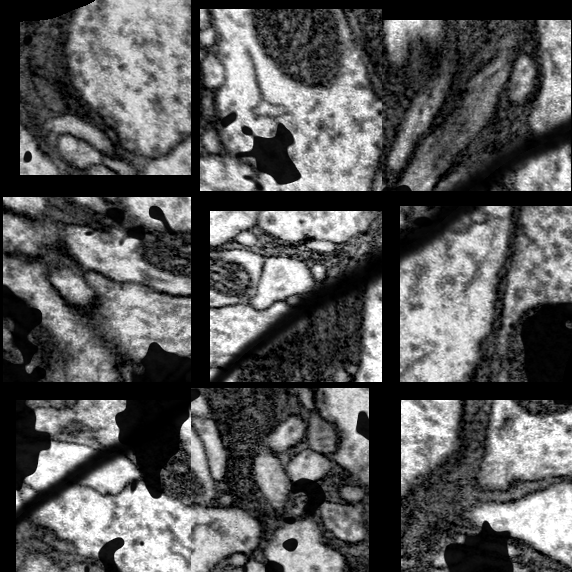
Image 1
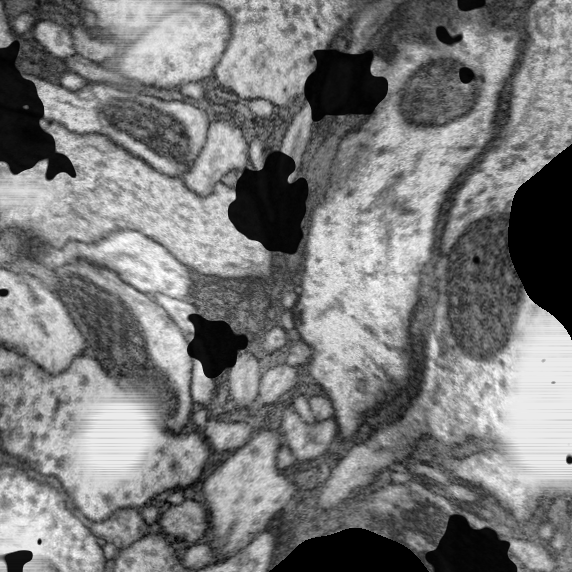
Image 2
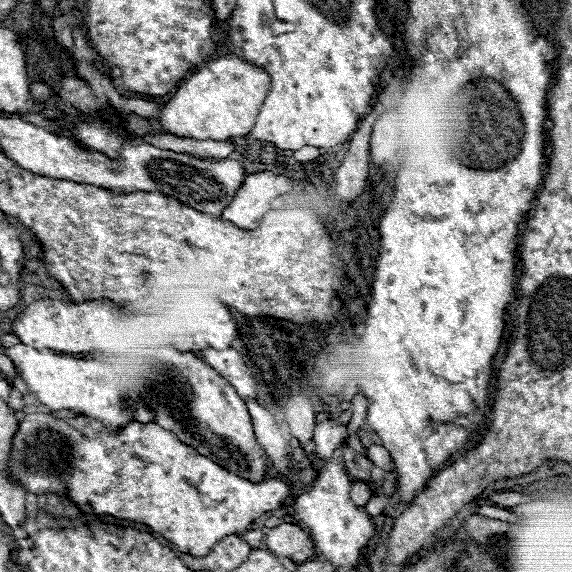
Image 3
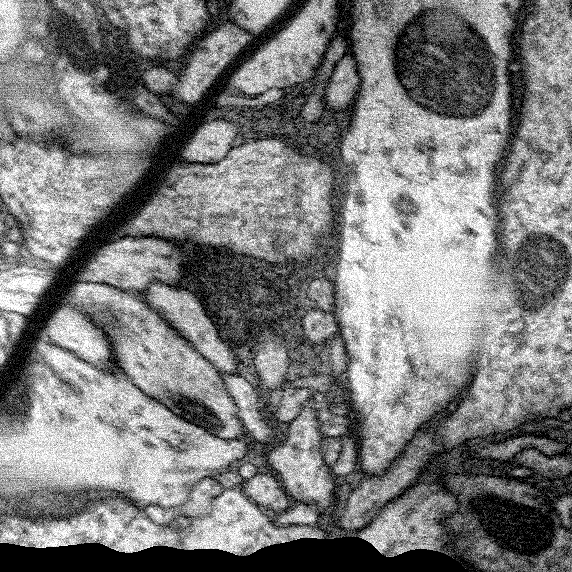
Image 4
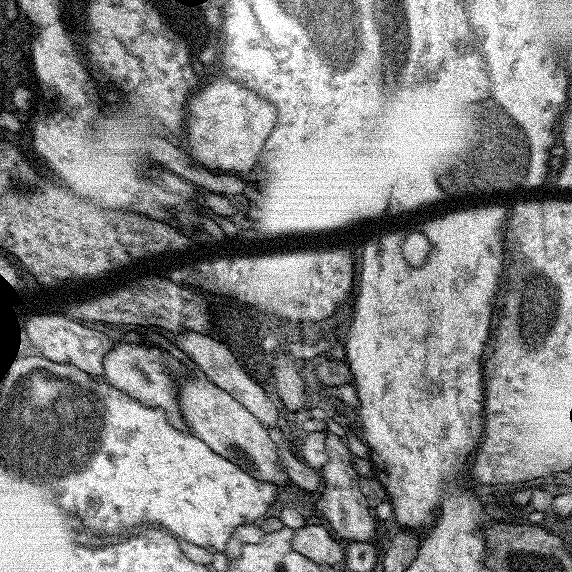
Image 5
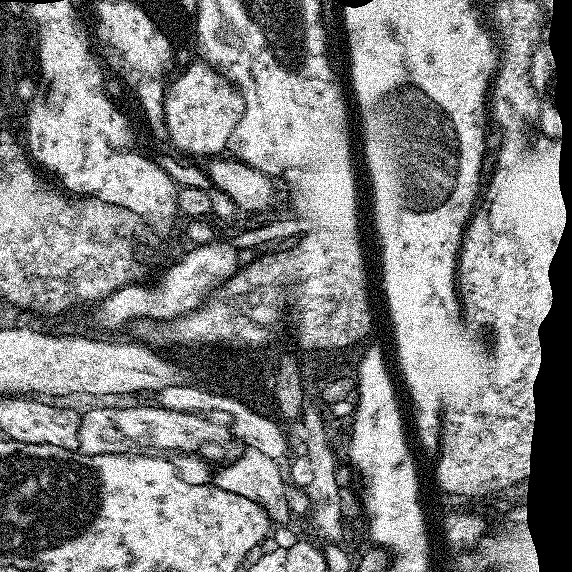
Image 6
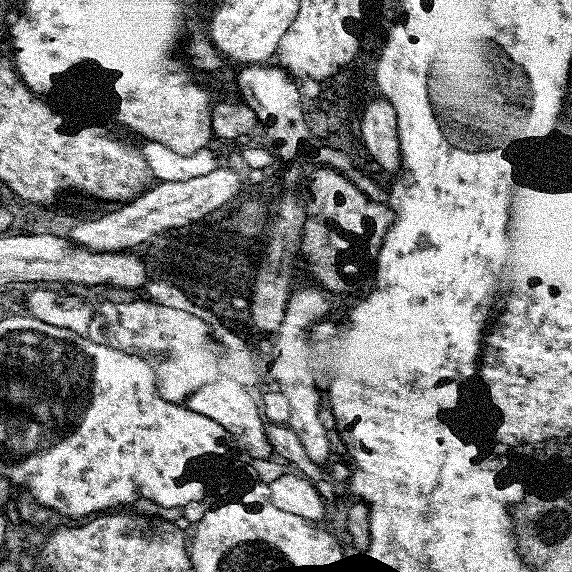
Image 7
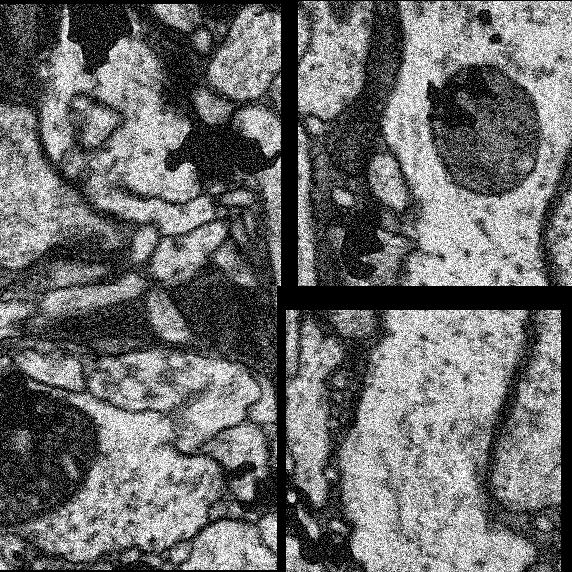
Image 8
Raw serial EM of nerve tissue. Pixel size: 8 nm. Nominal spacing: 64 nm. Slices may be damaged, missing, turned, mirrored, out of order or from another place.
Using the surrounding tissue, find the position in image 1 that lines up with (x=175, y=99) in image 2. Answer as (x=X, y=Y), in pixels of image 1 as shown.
(x=221, y=249)

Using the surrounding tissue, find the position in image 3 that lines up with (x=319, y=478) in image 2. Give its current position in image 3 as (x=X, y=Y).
(x=394, y=520)

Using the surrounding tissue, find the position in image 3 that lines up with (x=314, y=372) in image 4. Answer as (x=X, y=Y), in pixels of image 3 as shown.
(x=336, y=412)

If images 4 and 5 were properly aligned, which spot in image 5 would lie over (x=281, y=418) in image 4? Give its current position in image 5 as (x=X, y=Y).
(x=316, y=458)

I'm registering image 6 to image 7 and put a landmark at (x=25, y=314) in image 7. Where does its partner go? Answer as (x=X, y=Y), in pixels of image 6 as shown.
(x=3, y=433)

